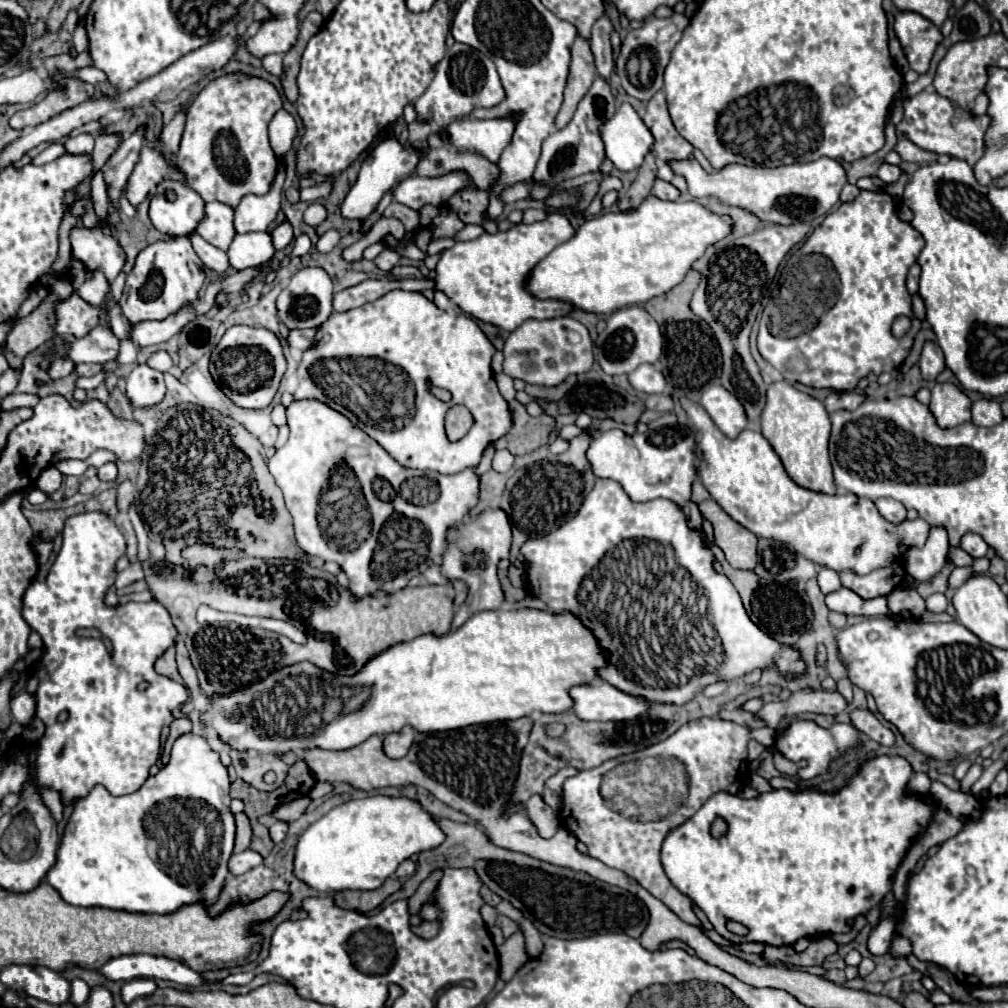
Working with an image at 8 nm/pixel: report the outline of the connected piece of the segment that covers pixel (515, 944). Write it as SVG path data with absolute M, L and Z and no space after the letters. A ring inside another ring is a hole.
M514 932L510 938L506 938L506 942L502 946L498 946L500 978L504 982L510 982L512 976L520 970L520 964L526 962L526 952L524 952L524 940L522 938L524 938L522 932Z

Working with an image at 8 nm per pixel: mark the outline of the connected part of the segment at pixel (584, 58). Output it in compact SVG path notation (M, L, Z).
M578 36L572 46L572 62L570 62L568 86L564 90L564 104L556 116L558 130L562 130L572 120L578 102L586 96L594 78L596 78L596 66L594 56L590 52L590 44Z

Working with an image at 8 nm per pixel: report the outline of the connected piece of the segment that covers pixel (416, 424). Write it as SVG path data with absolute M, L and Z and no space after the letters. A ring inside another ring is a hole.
M390 290L380 300L368 302L360 308L354 308L352 312L332 314L322 326L318 326L316 334L318 344L304 352L302 362L298 366L298 390L296 400L302 398L316 398L330 408L338 410L346 418L350 418L358 428L362 428L368 436L372 436L396 462L400 462L406 468L418 468L418 470L434 470L442 474L456 474L464 468L474 468L480 464L482 452L486 446L496 442L498 438L506 436L512 426L512 410L510 404L504 400L504 396L498 392L494 372L492 372L492 356L496 354L496 348L486 338L486 334L480 330L474 318L466 314L450 314L446 310L440 310L434 302L426 300L420 292L406 292L406 290ZM428 382L432 386L444 388L452 394L452 400L442 402L438 400L430 390ZM414 384L414 418L408 424L408 404L410 400L410 386ZM358 386L372 386L372 392L364 398L364 402L358 404ZM464 404L472 416L474 426L470 432L456 444L448 442L444 434L444 416L448 408Z

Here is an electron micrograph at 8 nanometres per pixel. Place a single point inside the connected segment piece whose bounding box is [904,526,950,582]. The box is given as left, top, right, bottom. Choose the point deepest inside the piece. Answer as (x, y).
(923, 564)

